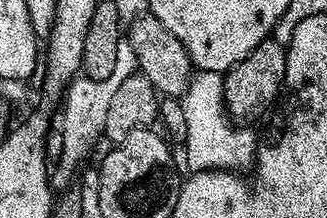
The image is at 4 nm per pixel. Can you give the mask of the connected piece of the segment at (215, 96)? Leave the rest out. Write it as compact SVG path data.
M196 72L187 85L187 92L180 100L184 112L187 140L188 170L206 173L209 169L224 171L250 170L257 156L257 139L249 127L234 125L226 114L223 74Z

